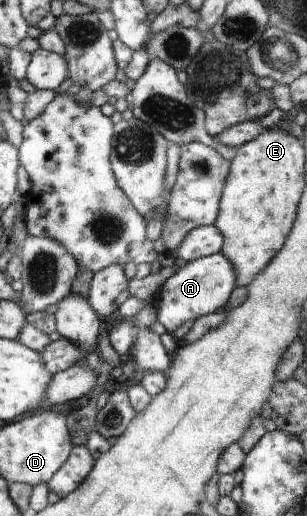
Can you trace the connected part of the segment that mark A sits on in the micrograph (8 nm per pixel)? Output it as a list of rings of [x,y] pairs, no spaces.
[[[214,253],[178,269],[159,286],[156,296],[150,302],[157,308],[159,323],[171,334],[190,319],[196,320],[226,309],[237,281],[236,266],[223,253]]]

